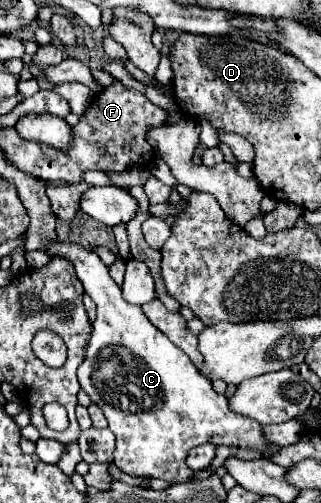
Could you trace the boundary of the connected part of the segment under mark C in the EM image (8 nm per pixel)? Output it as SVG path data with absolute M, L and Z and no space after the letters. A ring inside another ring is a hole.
M51 240L45 242L43 250L49 256L63 256L67 258L77 278L81 280L85 294L91 296L91 300L97 304L97 320L93 322L91 340L87 346L87 356L83 364L77 368L77 378L81 388L89 394L93 404L97 404L105 418L109 420L109 430L117 436L117 448L115 448L115 460L113 464L131 476L145 476L145 478L161 478L169 484L179 484L189 478L193 478L195 471L185 464L185 458L191 448L197 444L213 442L213 444L227 444L231 448L251 448L259 450L263 458L269 458L277 452L277 448L269 446L265 448L265 442L261 440L261 424L255 420L249 420L247 416L237 416L231 412L229 402L223 394L217 394L211 388L211 380L201 376L197 368L193 368L193 362L181 348L177 348L165 334L161 334L149 320L145 320L145 314L141 312L141 306L133 306L125 302L121 294L121 286L113 282L109 276L109 268L101 262L101 258L93 250L85 250L79 244Z

